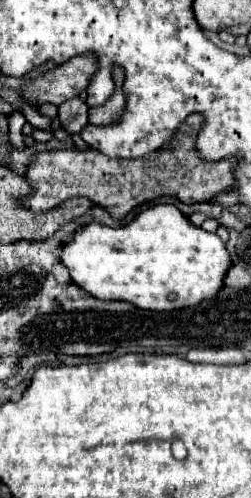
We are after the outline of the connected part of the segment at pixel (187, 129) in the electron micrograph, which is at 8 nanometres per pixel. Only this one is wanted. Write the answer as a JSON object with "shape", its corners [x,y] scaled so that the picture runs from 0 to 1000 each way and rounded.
{"shape":[[[793,227],[753,231],[697,263],[697,271],[625,303],[554,319],[442,319],[378,299],[219,299],[147,307],[100,343],[100,359],[124,371],[124,392],[84,400],[92,416],[139,428],[219,420],[235,408],[283,396],[347,396],[378,412],[410,416],[450,440],[490,440],[538,412],[681,392],[729,408],[841,404],[865,388],[928,376],[936,315],[888,323],[809,323],[777,299],[777,275],[809,251]]]}

